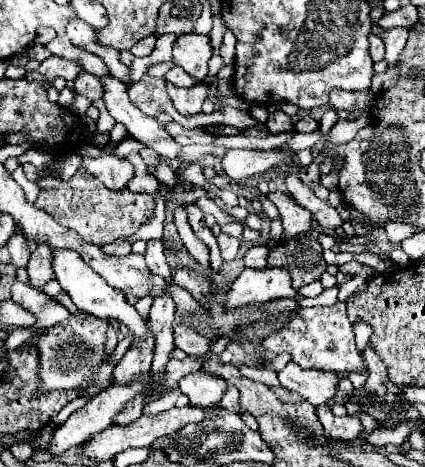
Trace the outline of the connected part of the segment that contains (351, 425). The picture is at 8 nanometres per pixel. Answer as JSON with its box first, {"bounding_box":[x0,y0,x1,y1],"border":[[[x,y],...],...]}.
{"bounding_box":[316,405,364,441],"border":[[[320,405],[316,407],[316,415],[324,427],[324,435],[330,439],[350,439],[356,441],[360,437],[360,433],[364,431],[364,425],[360,423],[358,417],[352,415],[344,415],[344,417],[336,417],[328,405]]]}

